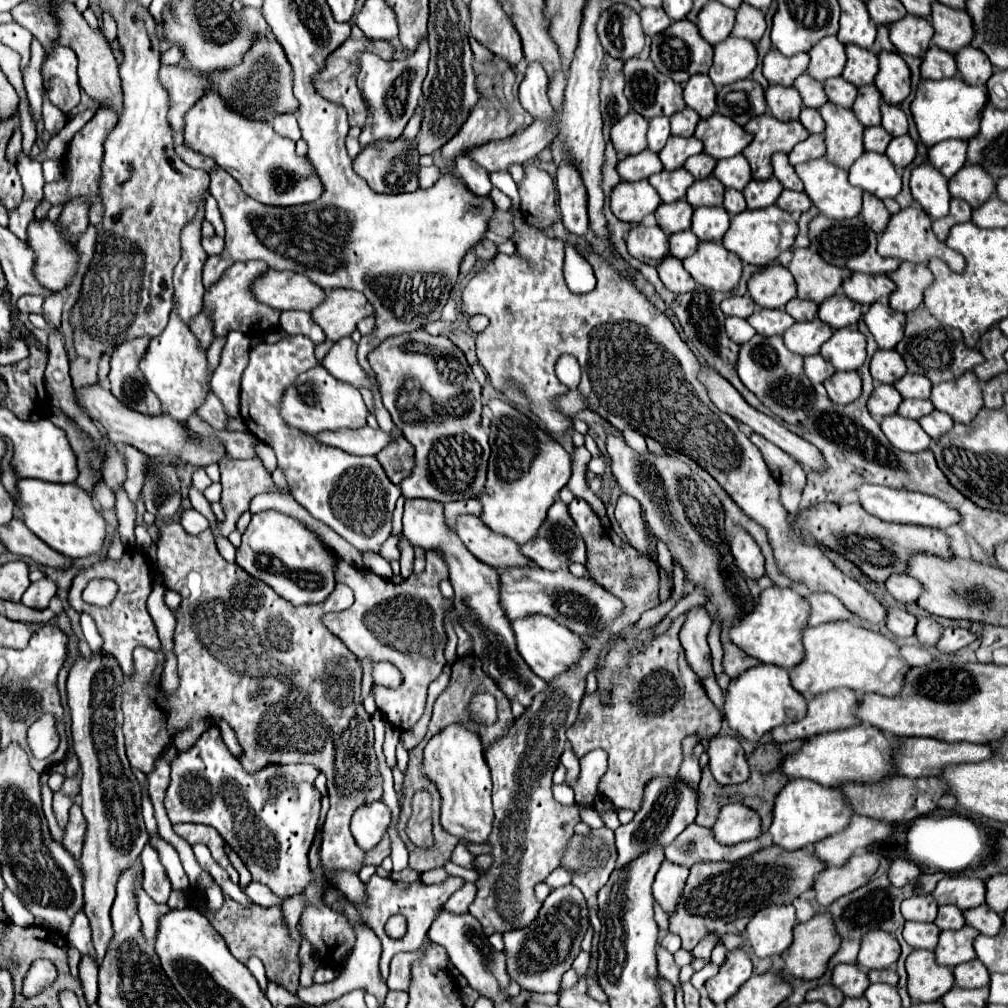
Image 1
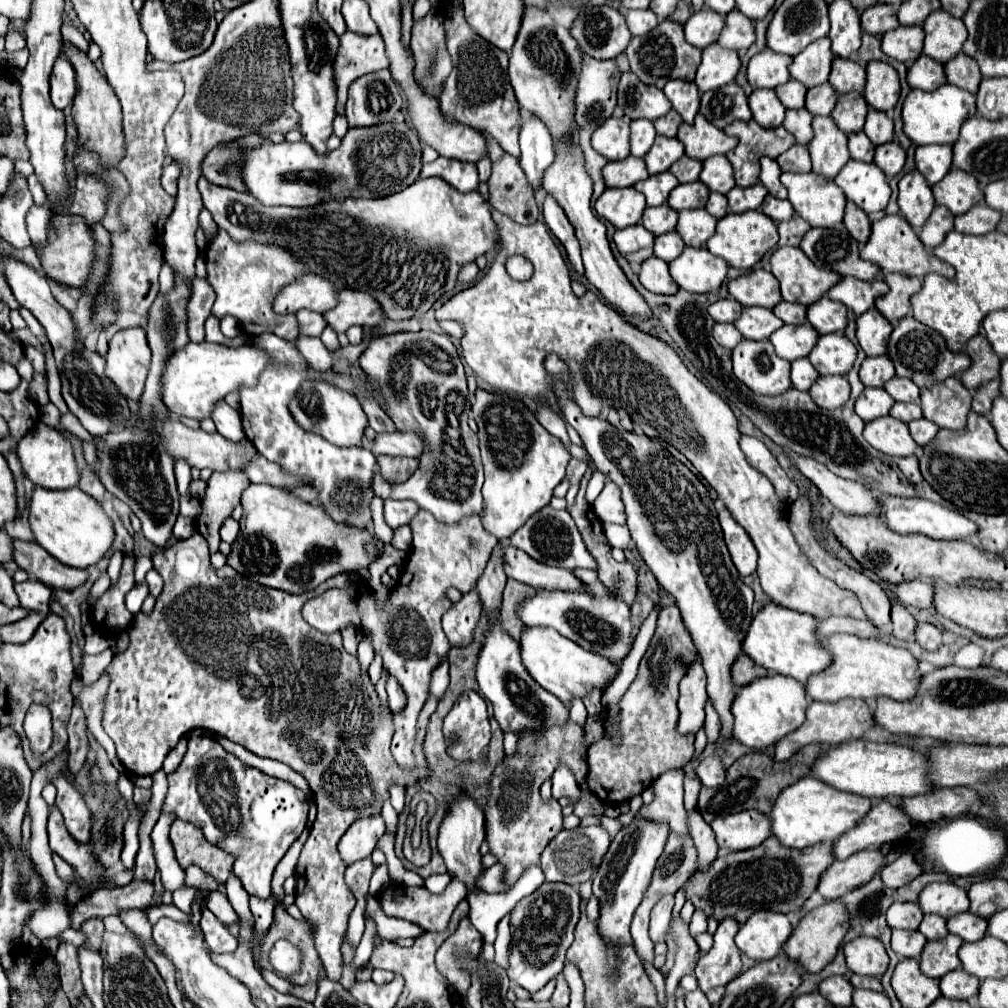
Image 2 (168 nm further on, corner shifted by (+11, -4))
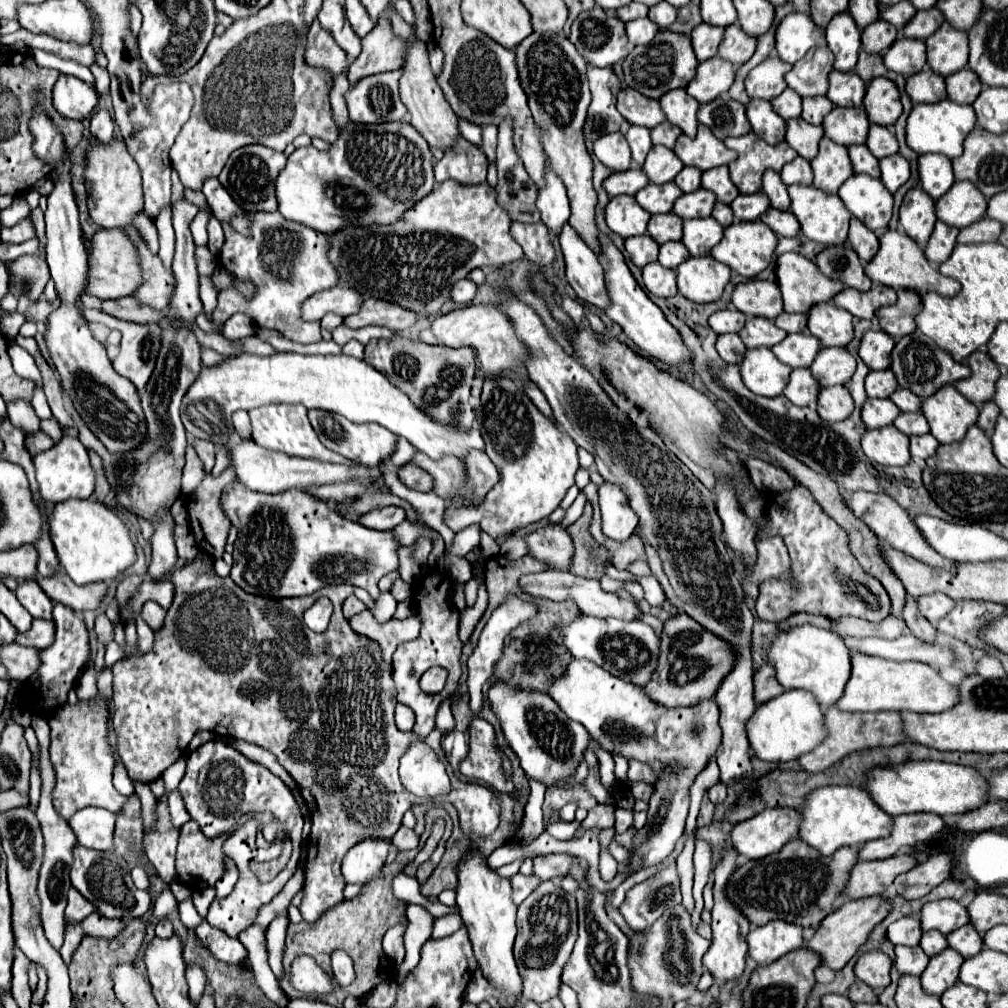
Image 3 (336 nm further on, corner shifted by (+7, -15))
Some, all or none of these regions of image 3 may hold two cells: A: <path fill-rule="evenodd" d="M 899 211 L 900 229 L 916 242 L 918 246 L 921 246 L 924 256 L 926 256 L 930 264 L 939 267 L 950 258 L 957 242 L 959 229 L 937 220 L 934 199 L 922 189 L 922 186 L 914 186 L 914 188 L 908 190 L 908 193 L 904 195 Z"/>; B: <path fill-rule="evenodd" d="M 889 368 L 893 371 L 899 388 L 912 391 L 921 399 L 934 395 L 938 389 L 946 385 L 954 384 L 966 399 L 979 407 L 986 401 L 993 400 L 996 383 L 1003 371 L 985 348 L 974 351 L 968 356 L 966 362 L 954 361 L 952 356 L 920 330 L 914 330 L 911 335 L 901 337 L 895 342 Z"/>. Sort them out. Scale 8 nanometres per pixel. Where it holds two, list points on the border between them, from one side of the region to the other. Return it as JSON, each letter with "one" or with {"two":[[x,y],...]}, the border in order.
{"A":{"two":[[937,220],[929,235],[923,249]]},"B":{"two":[[966,362],[970,370],[969,375],[954,384]]}}

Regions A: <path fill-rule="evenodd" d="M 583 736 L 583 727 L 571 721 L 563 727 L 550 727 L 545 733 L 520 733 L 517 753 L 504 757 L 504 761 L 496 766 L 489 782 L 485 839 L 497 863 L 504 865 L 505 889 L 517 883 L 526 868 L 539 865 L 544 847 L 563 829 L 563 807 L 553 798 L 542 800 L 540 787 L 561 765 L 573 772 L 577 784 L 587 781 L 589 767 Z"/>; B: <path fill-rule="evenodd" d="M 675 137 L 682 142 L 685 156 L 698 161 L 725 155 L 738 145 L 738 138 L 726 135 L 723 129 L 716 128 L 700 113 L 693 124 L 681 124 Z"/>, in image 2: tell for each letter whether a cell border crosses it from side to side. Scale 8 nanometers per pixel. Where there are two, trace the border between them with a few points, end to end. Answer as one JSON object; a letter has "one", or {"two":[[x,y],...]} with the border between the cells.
{"A":"one","B":"one"}

